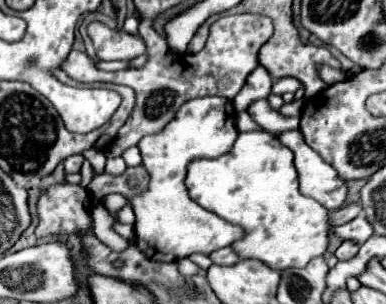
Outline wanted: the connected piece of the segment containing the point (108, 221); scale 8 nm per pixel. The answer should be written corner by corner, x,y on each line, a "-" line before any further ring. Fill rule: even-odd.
95,203
91,215
93,215
93,233
99,237
99,241
103,241
113,251
123,251
129,245
121,235
115,233
113,229
115,219
101,203

